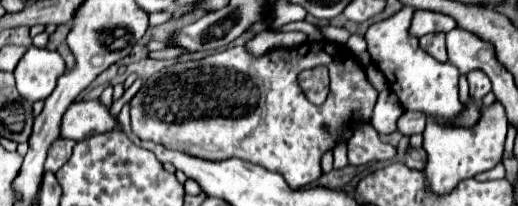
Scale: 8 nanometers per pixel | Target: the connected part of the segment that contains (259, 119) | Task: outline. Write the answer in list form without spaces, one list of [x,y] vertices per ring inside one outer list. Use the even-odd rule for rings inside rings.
[[[322,40],[322,42],[304,42],[302,46],[296,46],[296,48],[276,48],[276,50],[270,50],[268,54],[264,54],[262,58],[254,60],[246,54],[244,46],[234,46],[234,48],[228,48],[224,52],[218,52],[218,54],[212,54],[212,56],[206,56],[202,60],[188,60],[188,62],[178,62],[178,64],[172,64],[168,68],[162,68],[160,72],[152,74],[144,84],[142,88],[136,92],[136,96],[130,100],[130,118],[132,118],[132,132],[142,138],[142,140],[150,140],[150,142],[156,142],[156,144],[162,144],[170,150],[182,150],[186,154],[192,154],[194,158],[204,158],[204,160],[224,160],[224,158],[240,158],[240,160],[246,160],[246,162],[252,162],[252,164],[260,164],[264,166],[266,170],[270,172],[278,172],[284,176],[284,180],[288,182],[290,188],[302,188],[302,186],[308,186],[312,182],[316,182],[320,176],[322,176],[322,168],[320,168],[320,160],[322,160],[322,154],[328,150],[328,148],[334,148],[340,132],[342,132],[342,126],[344,122],[348,120],[354,120],[356,116],[362,116],[366,120],[370,120],[370,114],[372,114],[372,108],[376,104],[376,96],[378,92],[372,88],[372,84],[366,80],[366,74],[364,70],[358,66],[356,62],[356,56],[342,44],[334,44],[334,42],[328,42],[328,40]],[[316,66],[328,66],[330,70],[330,94],[326,98],[326,102],[322,106],[314,106],[312,102],[308,102],[308,98],[302,94],[302,88],[298,86],[296,82],[296,76],[302,72],[302,70],[308,70],[308,68],[316,68]]]

